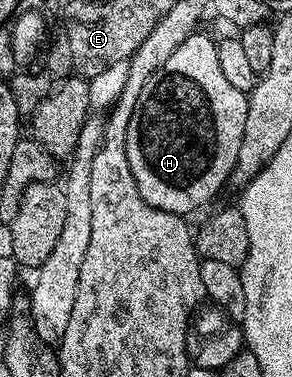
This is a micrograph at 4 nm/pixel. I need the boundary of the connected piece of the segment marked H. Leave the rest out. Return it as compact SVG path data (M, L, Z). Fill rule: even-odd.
M203 31L191 33L182 43L182 47L178 47L178 51L174 51L174 55L170 55L170 59L166 59L166 63L162 67L158 67L158 71L154 71L154 75L150 75L150 79L146 79L146 87L142 87L142 95L138 95L134 115L130 115L130 127L126 131L126 159L130 159L130 171L134 171L134 183L138 183L138 195L142 195L142 199L146 199L146 203L150 203L150 207L158 207L162 211L171 213L189 215L188 213L194 212L195 209L202 208L224 184L226 186L229 184L232 169L238 159L238 147L242 147L242 131L246 131L247 110L248 94L238 91L238 87L233 87L226 80L226 74L218 64L216 41L208 38Z

